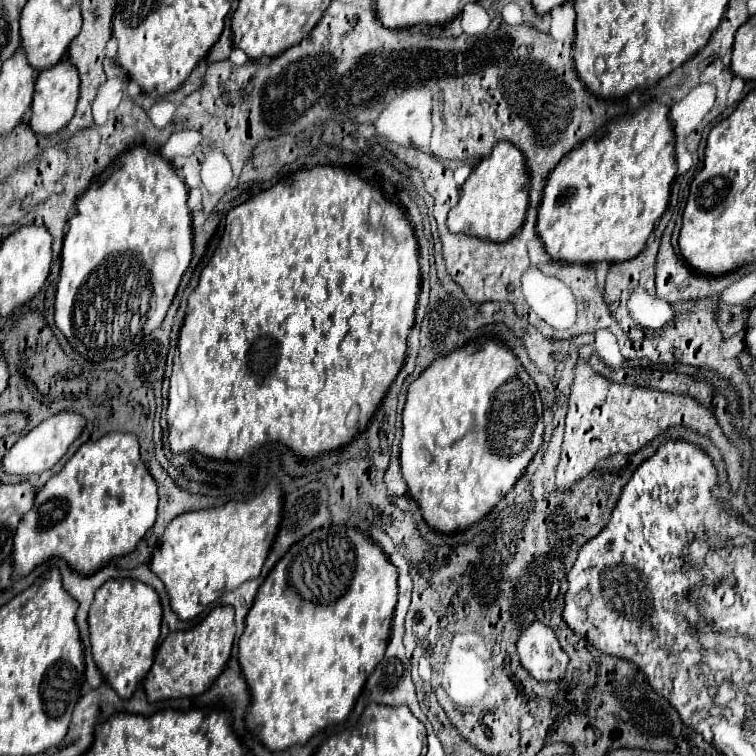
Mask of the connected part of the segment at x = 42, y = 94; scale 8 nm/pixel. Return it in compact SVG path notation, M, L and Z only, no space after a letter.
M61 61L55 67L41 71L37 77L37 85L35 85L35 97L33 97L33 105L31 105L31 129L37 135L53 135L59 133L61 129L67 127L67 123L73 119L75 113L75 105L79 99L79 77L75 67L71 67L69 61Z

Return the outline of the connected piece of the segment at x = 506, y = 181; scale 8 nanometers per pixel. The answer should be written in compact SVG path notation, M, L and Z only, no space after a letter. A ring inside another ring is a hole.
M497 141L493 151L479 161L459 189L459 203L449 211L447 227L453 233L465 233L489 241L507 241L523 225L529 193L525 193L525 157L509 141Z

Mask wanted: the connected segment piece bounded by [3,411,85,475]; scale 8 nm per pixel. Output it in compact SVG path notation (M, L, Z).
M61 411L45 421L41 421L37 427L33 427L29 433L25 433L3 457L3 469L9 475L29 475L29 473L43 473L51 469L69 449L69 445L79 437L79 433L85 427L85 419L73 411Z

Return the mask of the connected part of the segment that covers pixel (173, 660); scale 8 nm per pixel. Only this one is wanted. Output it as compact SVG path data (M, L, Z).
M221 605L215 607L201 625L189 631L171 633L157 649L155 663L145 679L145 693L149 701L161 699L177 699L177 697L191 697L205 693L213 681L223 673L227 659L231 655L235 637L235 621L233 621L233 607Z

